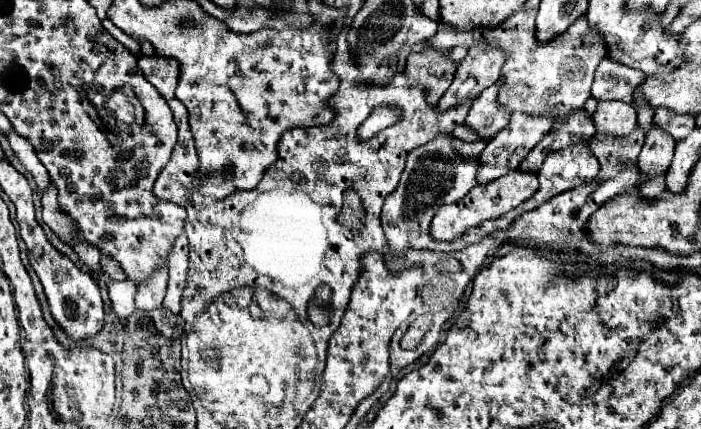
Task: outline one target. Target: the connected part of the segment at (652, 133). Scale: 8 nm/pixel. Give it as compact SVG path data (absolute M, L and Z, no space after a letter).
M651 126L639 154L639 162L637 162L639 172L645 174L647 180L665 174L673 160L673 150L675 150L675 140L669 134L665 134L661 128Z

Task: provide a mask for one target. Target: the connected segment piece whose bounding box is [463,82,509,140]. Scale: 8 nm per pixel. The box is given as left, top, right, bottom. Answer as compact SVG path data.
M499 82L489 86L487 90L483 90L479 94L479 98L473 100L471 110L463 122L481 140L491 140L509 122L509 114L505 114L505 110L501 110L501 106L497 106L497 88L499 88Z

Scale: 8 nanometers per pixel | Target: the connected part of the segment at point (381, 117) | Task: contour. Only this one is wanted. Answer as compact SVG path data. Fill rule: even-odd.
M389 106L375 108L375 110L371 112L371 116L359 126L359 136L361 136L361 140L367 140L367 138L371 138L373 134L381 132L383 128L395 124L397 118L399 118L399 110L393 110L393 108L389 108Z

